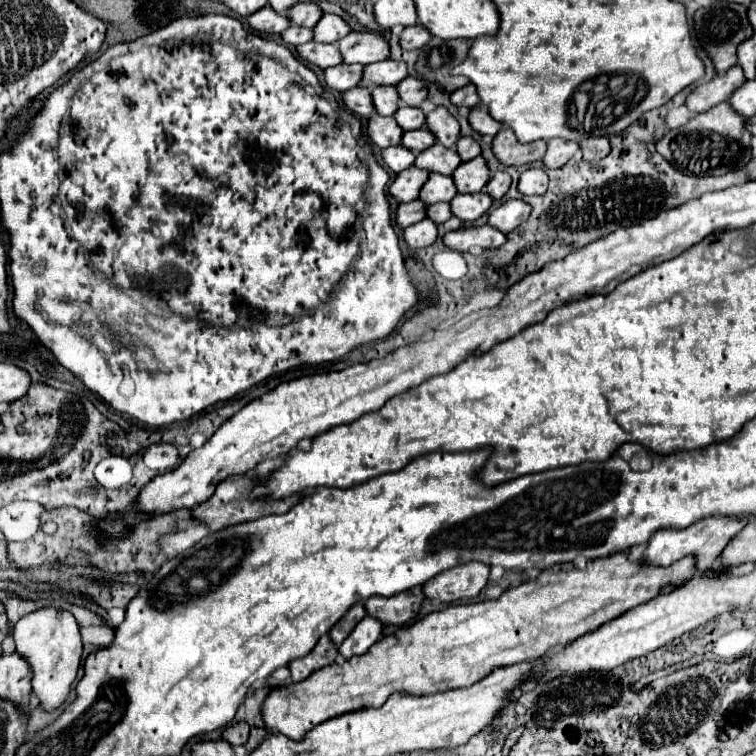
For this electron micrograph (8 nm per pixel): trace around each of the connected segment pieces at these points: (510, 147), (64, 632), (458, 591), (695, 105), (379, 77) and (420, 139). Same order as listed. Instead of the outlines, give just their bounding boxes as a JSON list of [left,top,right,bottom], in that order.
[[493,125,547,167],[13,607,81,711],[423,563,489,603],[685,65,745,113],[361,61,407,87],[405,127,437,151]]

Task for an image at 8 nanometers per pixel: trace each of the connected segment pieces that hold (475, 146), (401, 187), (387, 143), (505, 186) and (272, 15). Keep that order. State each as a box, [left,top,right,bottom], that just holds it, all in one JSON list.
[[457,137,481,161],[389,165,431,203],[369,115,403,147],[485,171,511,199],[249,5,291,35]]

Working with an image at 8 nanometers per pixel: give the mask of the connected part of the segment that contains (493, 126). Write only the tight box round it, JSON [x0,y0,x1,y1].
[469,105,501,135]

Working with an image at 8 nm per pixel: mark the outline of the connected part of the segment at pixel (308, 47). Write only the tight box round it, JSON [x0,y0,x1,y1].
[297,41,343,69]

